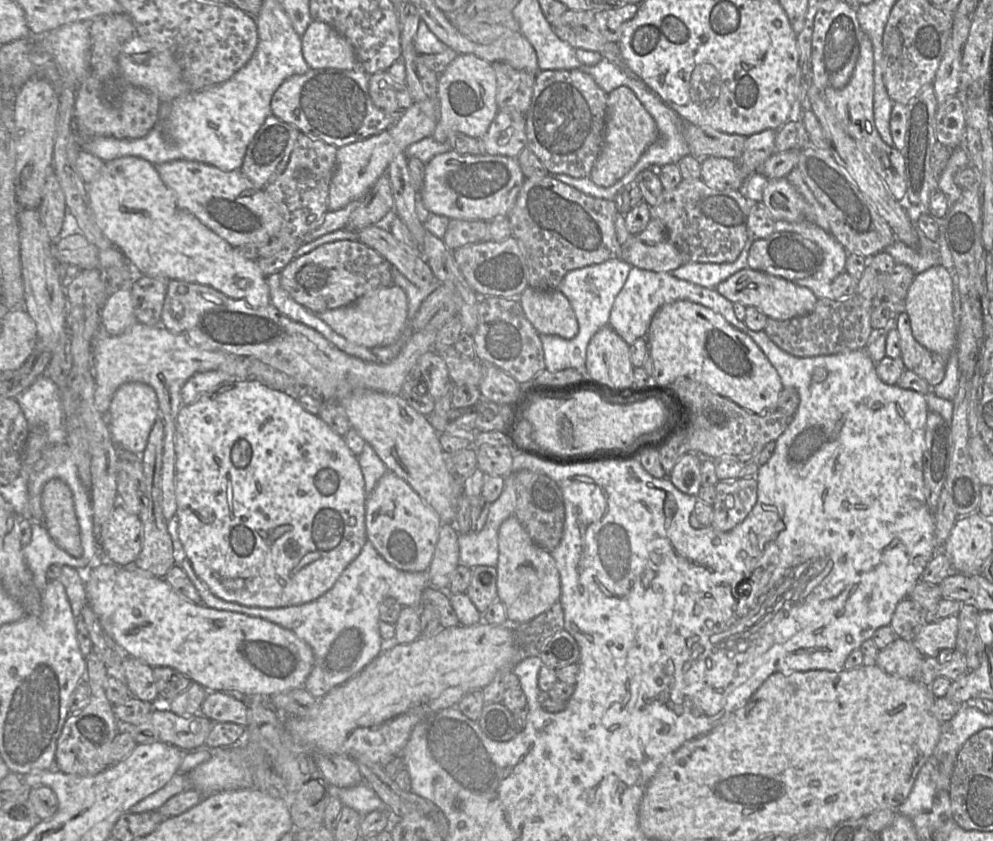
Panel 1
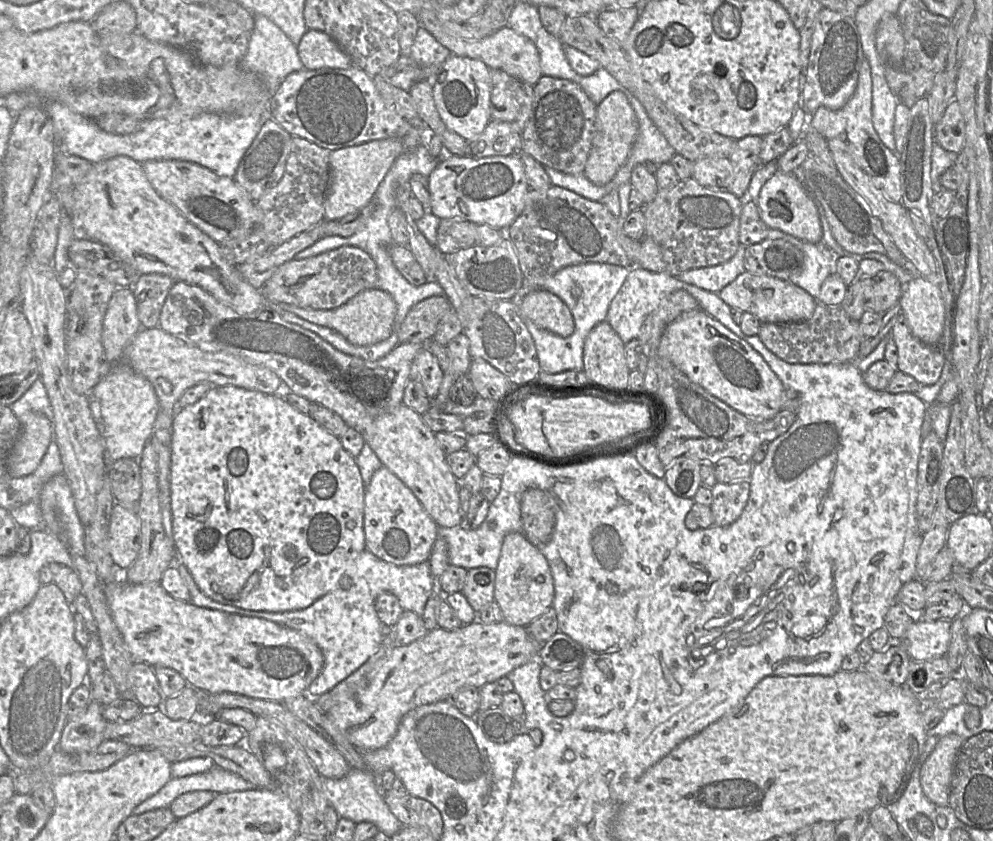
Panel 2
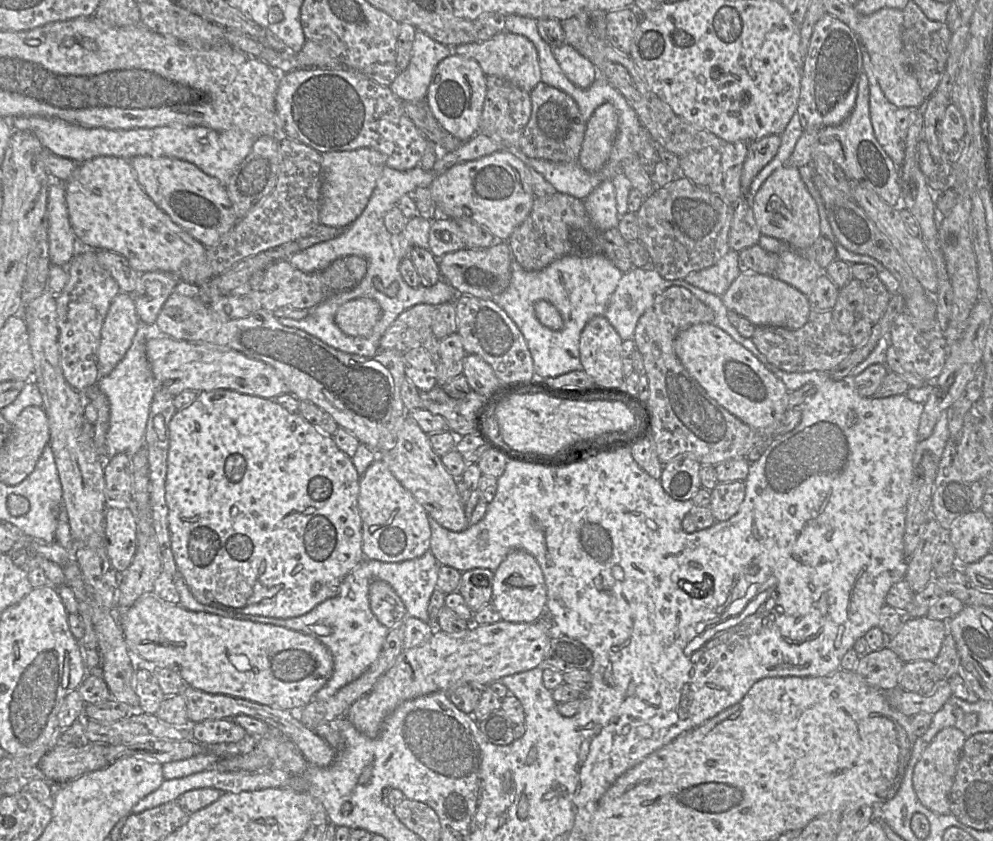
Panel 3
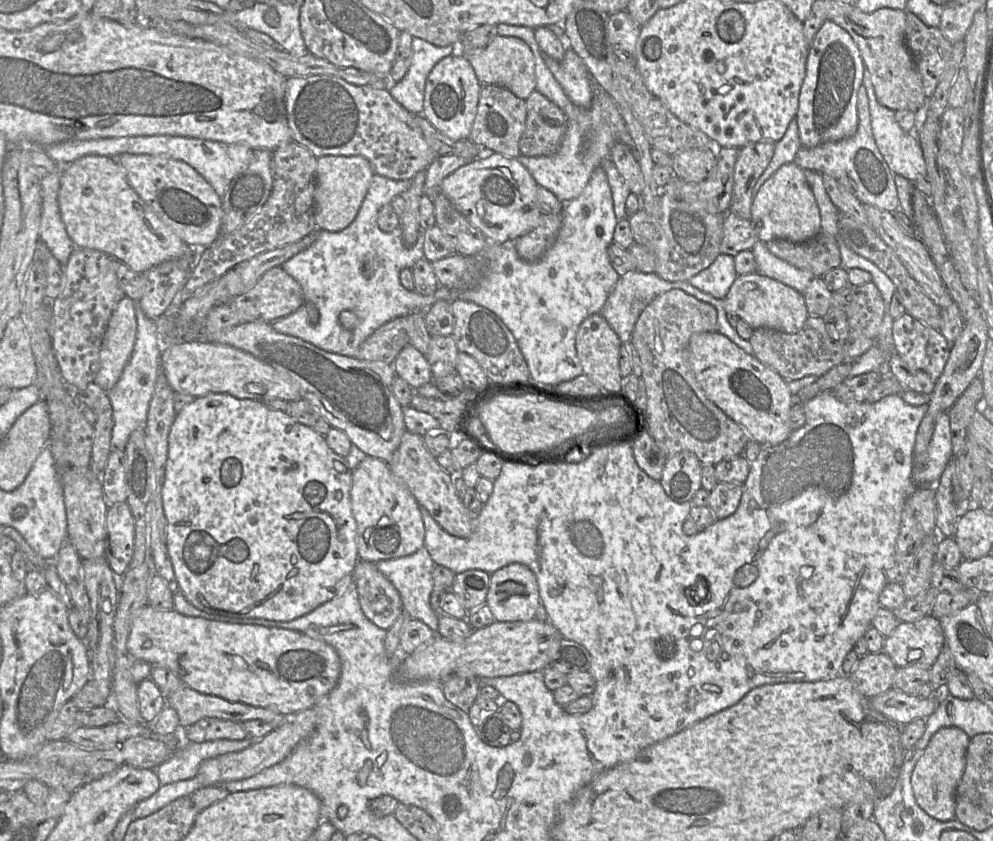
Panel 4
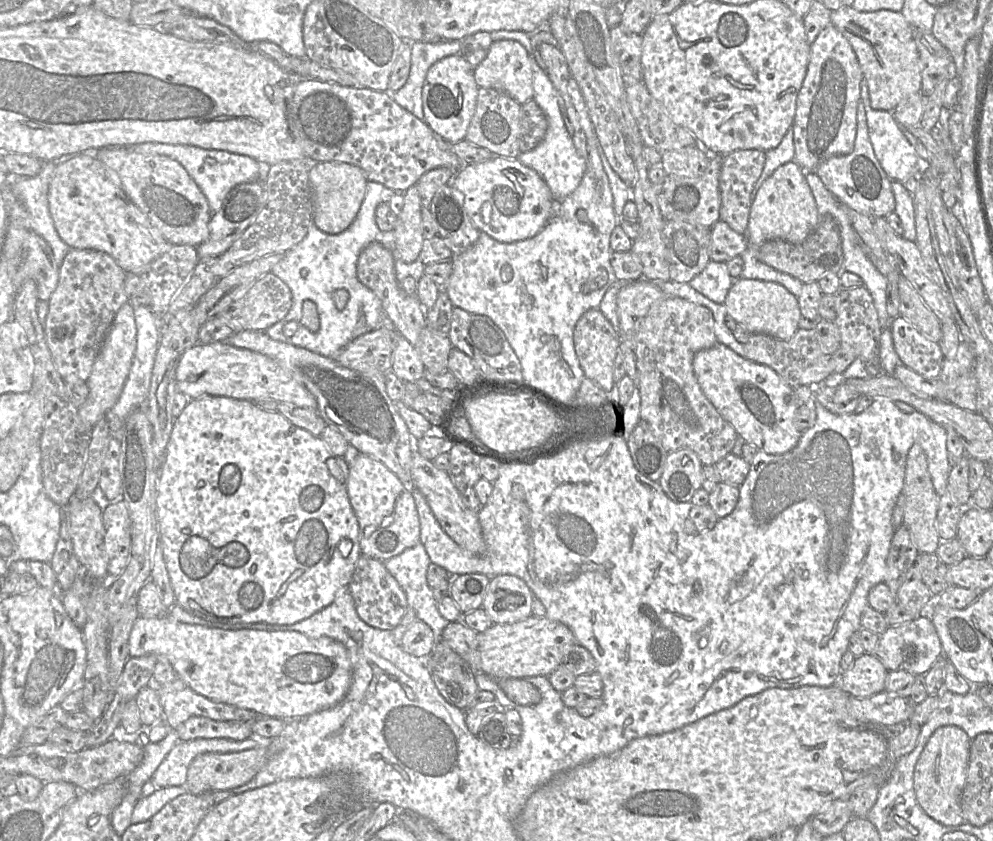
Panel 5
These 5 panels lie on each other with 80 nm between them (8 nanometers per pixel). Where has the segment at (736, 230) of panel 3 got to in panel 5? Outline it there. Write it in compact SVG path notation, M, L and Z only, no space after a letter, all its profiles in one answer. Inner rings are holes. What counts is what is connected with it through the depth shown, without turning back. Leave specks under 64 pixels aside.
M721 220L711 227L710 261L727 262L740 256L749 246L746 234L738 234Z

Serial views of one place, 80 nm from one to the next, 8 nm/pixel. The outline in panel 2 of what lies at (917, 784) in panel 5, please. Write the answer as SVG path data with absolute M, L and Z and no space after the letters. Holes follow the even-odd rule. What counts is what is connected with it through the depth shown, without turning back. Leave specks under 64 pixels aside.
M955 733L945 735L921 766L923 793L938 806L949 805L954 767L964 741Z

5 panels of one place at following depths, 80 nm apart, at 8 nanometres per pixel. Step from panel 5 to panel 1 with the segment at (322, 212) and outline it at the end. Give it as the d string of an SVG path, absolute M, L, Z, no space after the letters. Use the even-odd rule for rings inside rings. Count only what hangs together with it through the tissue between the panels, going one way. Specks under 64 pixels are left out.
M437 93L435 101L413 102L411 107L389 129L338 148L329 189L328 211L339 210L353 200L362 199L378 178L387 172L390 162L397 154L405 152L410 145L432 136L438 120L439 99Z

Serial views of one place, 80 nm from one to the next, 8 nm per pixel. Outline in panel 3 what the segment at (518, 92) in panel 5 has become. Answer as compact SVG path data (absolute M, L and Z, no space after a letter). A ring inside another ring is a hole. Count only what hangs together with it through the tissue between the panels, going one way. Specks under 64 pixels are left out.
M502 31L486 41L457 45L452 50L457 55L475 60L486 76L498 76L510 81L526 92L531 93L541 81L537 49L523 35Z

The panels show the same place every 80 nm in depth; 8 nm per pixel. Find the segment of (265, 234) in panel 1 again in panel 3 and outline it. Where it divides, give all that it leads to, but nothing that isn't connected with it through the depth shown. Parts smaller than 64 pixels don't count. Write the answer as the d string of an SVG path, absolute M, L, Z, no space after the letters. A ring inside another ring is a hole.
M136 156L127 160L154 203L205 247L214 245L238 221L226 186L196 165L172 157Z

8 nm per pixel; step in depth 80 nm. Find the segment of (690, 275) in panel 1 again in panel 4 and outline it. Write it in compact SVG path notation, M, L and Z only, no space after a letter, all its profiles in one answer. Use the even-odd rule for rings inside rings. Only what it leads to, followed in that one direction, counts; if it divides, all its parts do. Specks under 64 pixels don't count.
M720 254L712 264L688 282L712 297L723 300L738 274L734 267L734 257Z

